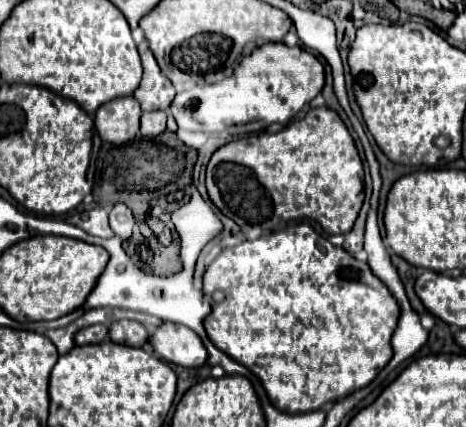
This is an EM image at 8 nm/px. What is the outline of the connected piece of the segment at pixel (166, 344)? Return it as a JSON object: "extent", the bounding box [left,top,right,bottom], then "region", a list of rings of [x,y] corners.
{"extent":[148,322,206,368],"region":[[[162,322],[162,326],[156,328],[154,334],[150,334],[148,344],[166,362],[188,368],[198,368],[206,364],[206,348],[202,340],[196,332],[182,324]]]}

